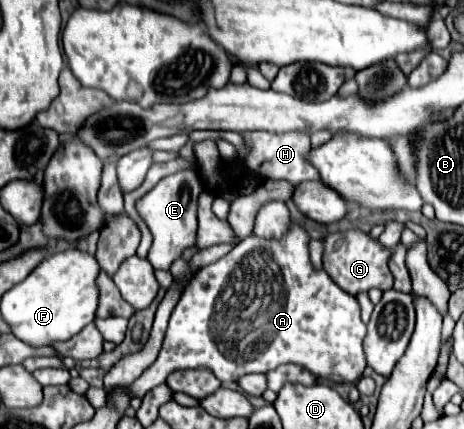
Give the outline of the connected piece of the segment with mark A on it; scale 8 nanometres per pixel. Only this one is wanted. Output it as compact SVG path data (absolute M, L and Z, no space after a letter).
M293 222L279 240L253 234L253 242L239 242L227 256L201 268L187 284L171 314L157 362L131 384L129 396L143 398L145 392L165 384L171 372L195 368L209 368L221 382L229 382L251 372L269 372L279 364L295 362L329 382L341 384L359 380L367 368L363 352L367 328L361 322L357 298L343 292L323 268L317 270L311 264L309 240L309 232Z

